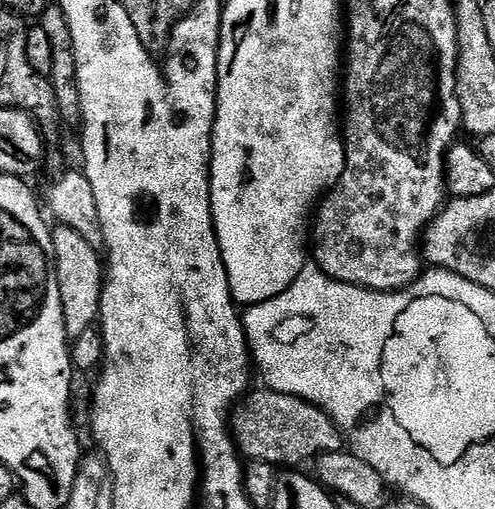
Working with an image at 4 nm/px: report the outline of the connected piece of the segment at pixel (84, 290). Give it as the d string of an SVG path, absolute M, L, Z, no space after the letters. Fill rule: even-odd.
M56 224L51 227L51 232L58 292L62 292L62 316L66 320L66 332L69 336L75 336L86 332L86 328L97 325L106 281L106 266L101 251L92 247L93 239L82 236L82 232L73 226Z

